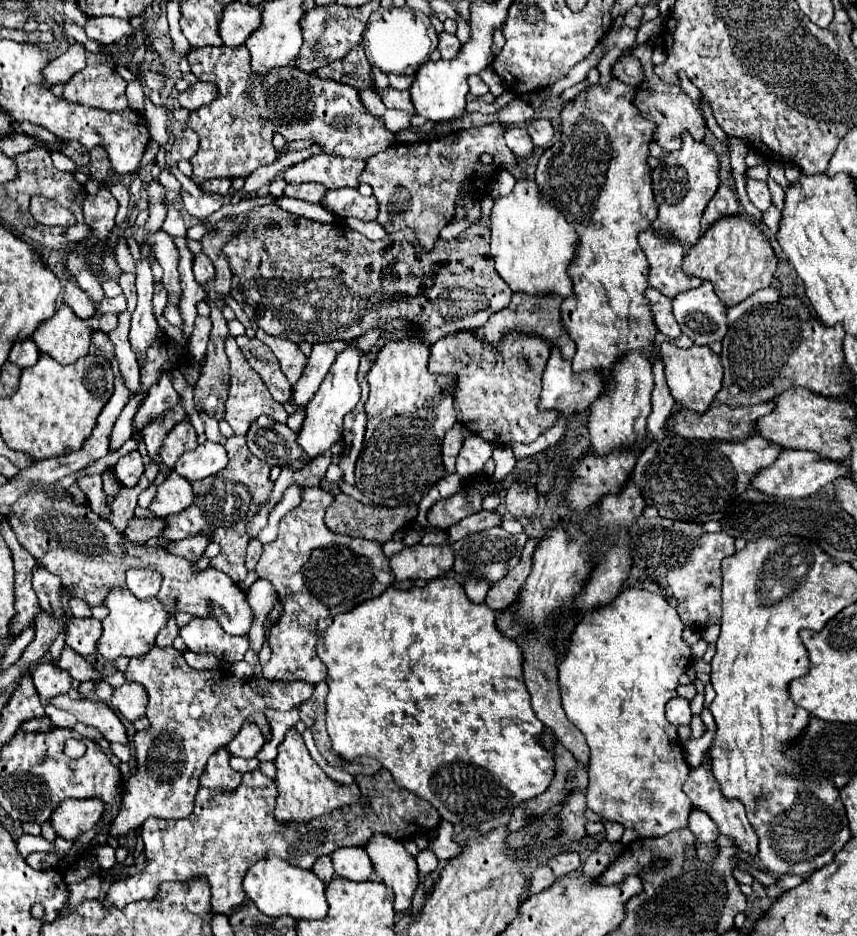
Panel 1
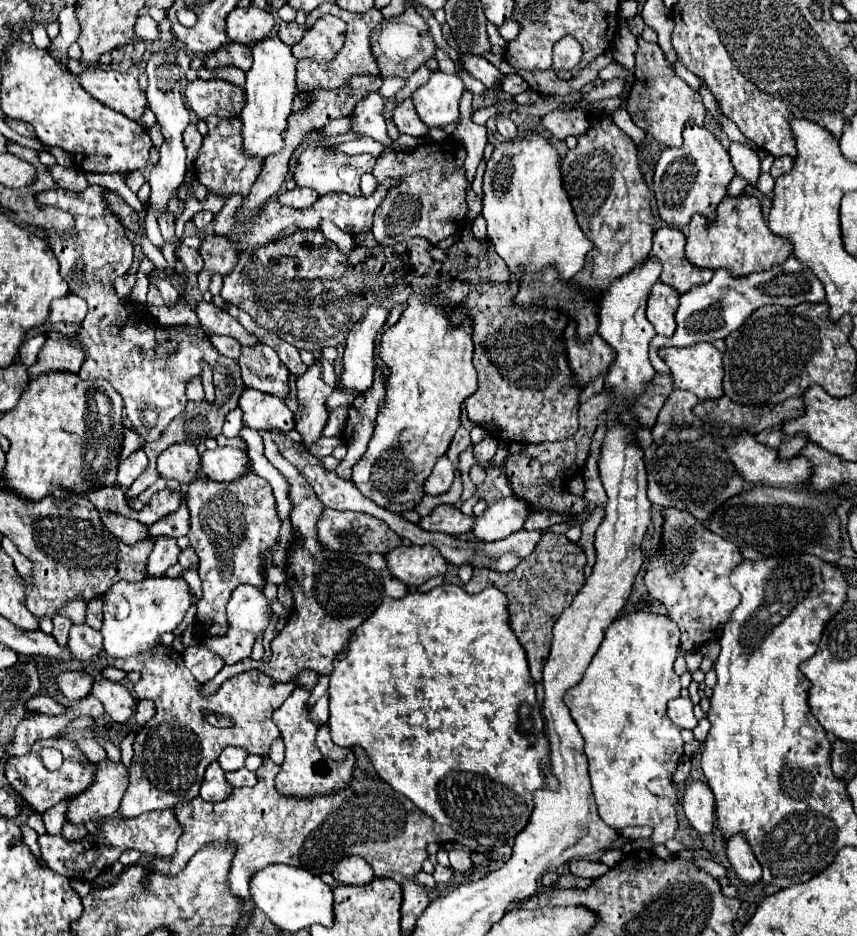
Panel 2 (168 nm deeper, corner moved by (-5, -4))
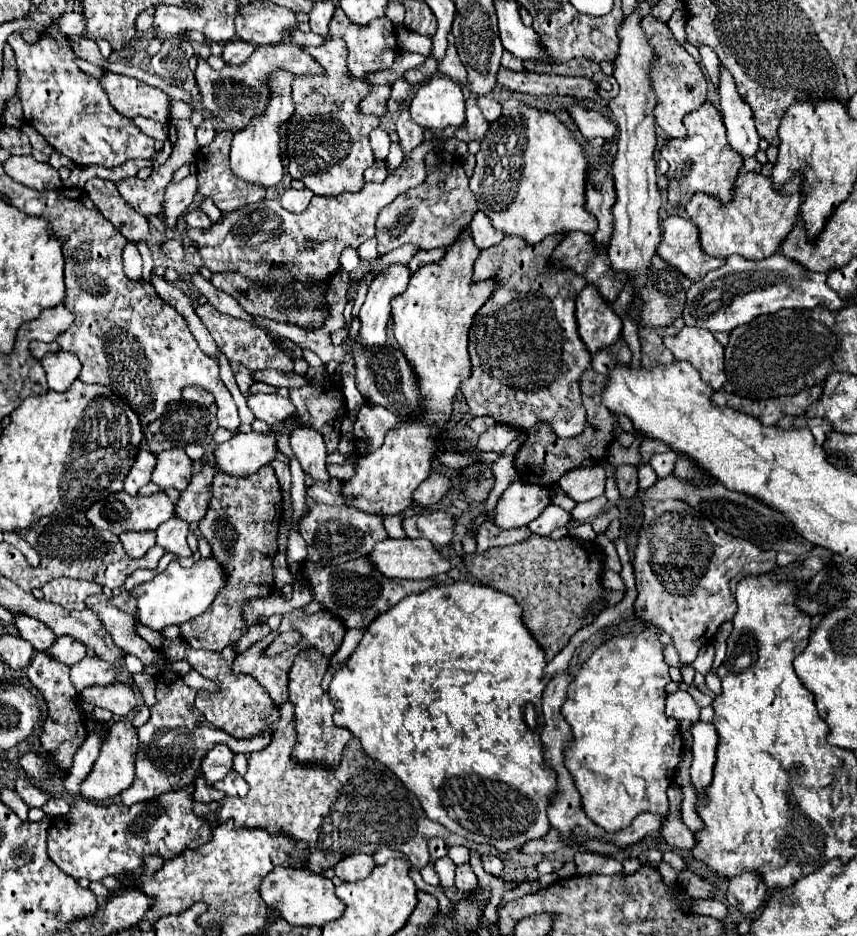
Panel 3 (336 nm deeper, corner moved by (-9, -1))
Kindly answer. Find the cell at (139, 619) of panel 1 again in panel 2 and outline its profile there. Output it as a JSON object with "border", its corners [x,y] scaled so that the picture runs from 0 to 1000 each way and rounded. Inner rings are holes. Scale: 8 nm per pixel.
{"border":[[[172,616],[162,623],[139,621],[120,636],[120,691],[127,702],[153,702],[162,696],[176,696],[188,678],[202,674],[225,644],[225,631],[214,616]]]}

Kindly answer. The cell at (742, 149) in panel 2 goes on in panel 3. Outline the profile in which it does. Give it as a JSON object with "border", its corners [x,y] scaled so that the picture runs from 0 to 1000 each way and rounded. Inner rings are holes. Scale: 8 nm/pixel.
{"border":[[[841,73],[839,103],[851,156],[867,169],[881,169],[886,160],[886,143],[881,139],[879,122],[876,115],[860,100],[858,88],[853,85],[853,79],[846,73]]]}

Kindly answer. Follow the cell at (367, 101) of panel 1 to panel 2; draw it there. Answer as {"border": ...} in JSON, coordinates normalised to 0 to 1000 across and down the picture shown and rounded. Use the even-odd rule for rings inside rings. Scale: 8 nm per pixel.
{"border":[[[449,82],[449,84],[447,84],[447,91],[445,91],[445,95],[442,95],[442,99],[445,99],[449,106],[454,106],[454,104],[459,104],[470,91],[473,91],[473,84]]]}

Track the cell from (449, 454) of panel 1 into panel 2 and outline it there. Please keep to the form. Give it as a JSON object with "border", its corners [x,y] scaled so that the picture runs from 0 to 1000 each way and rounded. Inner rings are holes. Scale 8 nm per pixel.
{"border":[[[519,486],[512,488],[503,507],[494,516],[496,529],[508,529],[510,531],[510,529],[519,527],[524,522],[526,514],[529,514],[529,510],[531,510],[531,499],[526,497],[526,493]]]}

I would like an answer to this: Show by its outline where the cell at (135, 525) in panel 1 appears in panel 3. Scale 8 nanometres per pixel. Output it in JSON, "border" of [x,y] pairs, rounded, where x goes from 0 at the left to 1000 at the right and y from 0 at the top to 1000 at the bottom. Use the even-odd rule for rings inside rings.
{"border":[[[239,496],[237,502],[223,511],[218,524],[211,526],[211,532],[204,541],[204,553],[225,560],[239,551],[242,538],[246,534],[246,513],[251,504],[253,500],[249,496]]]}

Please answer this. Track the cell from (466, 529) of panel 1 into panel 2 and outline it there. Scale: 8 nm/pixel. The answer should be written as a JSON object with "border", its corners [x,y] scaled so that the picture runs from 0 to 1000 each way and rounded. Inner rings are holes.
{"border":[[[601,529],[587,531],[554,554],[552,572],[557,572],[561,578],[582,578],[596,569],[608,567],[617,550],[620,544],[610,533],[603,533]]]}

